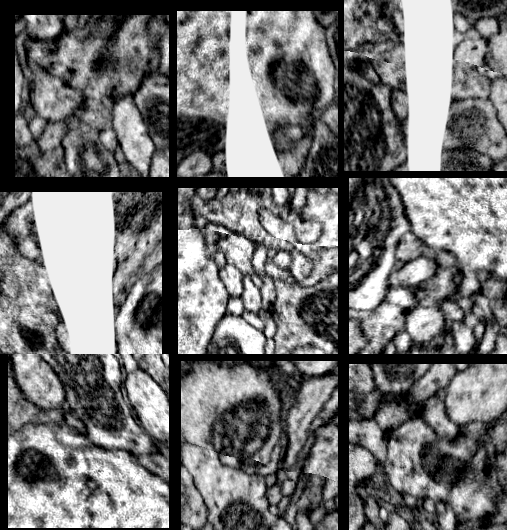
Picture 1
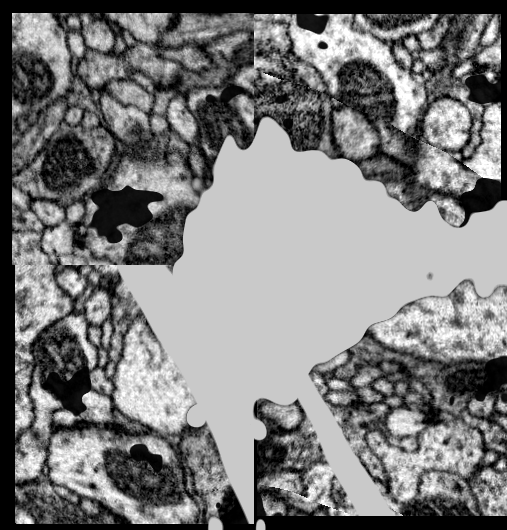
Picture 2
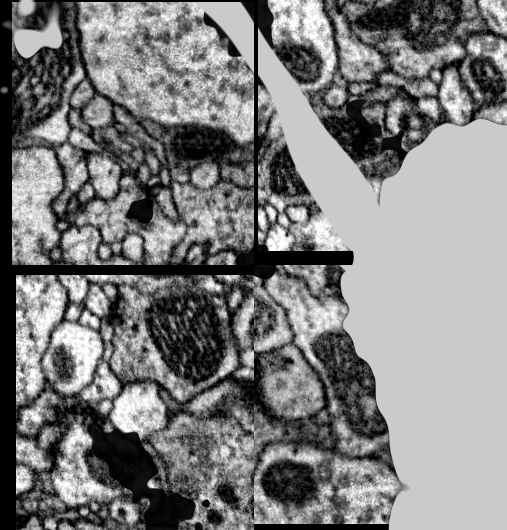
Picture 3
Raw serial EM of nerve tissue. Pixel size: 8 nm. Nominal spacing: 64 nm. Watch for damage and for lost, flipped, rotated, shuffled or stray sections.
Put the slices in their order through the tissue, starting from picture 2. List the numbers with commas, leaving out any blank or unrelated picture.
2, 1, 3

